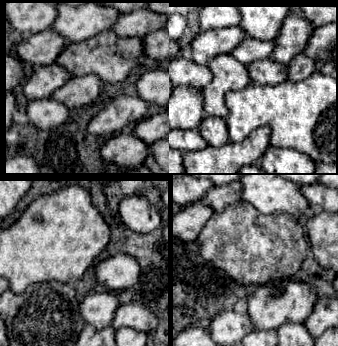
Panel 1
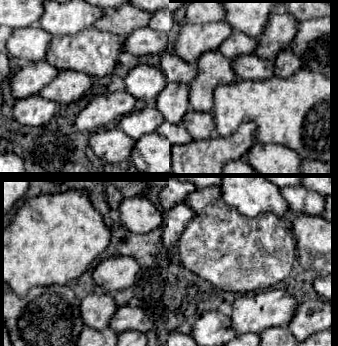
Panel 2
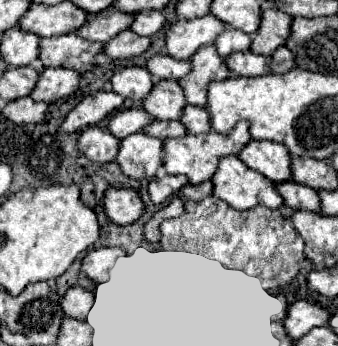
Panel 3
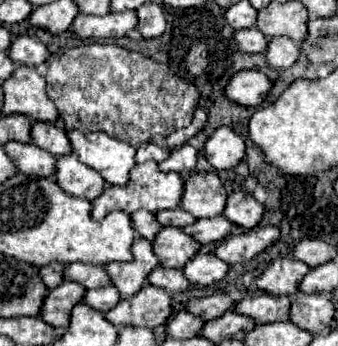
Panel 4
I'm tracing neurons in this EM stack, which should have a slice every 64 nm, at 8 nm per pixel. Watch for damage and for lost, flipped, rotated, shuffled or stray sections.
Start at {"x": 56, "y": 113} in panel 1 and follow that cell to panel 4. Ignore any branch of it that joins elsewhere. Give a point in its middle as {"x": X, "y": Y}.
{"x": 314, "y": 251}

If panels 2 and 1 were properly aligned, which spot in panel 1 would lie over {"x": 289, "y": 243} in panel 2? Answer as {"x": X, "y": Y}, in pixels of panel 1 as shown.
{"x": 301, "y": 240}

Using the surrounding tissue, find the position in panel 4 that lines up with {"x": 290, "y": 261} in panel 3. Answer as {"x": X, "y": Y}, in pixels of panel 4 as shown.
{"x": 58, "y": 73}

